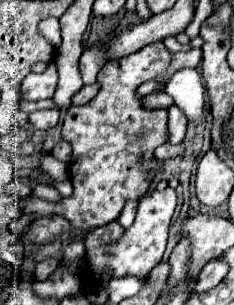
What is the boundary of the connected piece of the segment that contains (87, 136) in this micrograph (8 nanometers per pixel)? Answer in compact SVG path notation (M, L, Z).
M163 41L151 43L151 45L143 47L141 51L135 51L133 55L107 61L97 77L97 81L101 83L101 89L95 95L95 99L91 99L87 105L79 105L79 107L71 105L67 109L67 115L63 121L63 139L67 143L71 143L71 147L73 147L73 159L69 163L69 175L71 175L71 183L75 189L73 195L61 199L59 203L47 203L43 199L23 199L23 201L19 201L19 207L25 213L35 213L39 217L53 215L53 213L65 215L77 231L87 231L116 220L127 201L137 201L147 191L149 173L159 169L159 165L153 161L153 151L155 151L155 147L163 145L167 139L167 109L157 109L157 111L143 109L141 99L135 95L135 89L143 81L149 81L151 77L157 77L163 73L171 75L177 67L197 67L199 63L201 63L201 49L191 49L187 53L171 55L165 49Z

